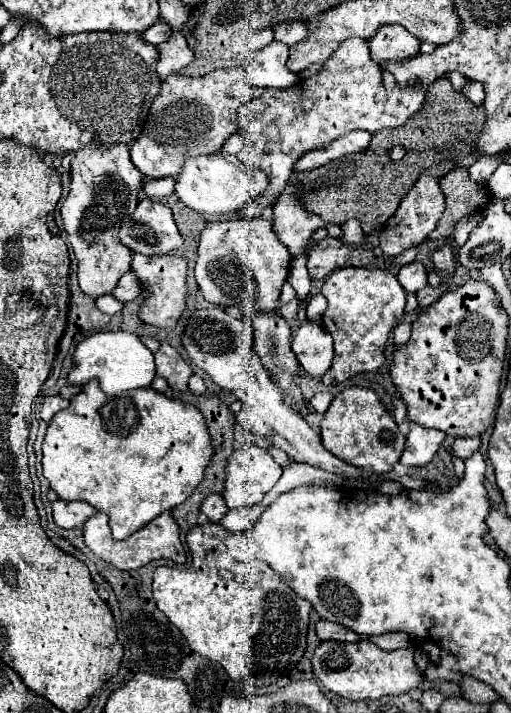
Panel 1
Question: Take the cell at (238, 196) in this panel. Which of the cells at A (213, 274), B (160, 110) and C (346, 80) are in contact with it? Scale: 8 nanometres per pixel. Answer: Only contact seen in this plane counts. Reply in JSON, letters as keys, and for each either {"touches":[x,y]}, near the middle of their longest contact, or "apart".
{"A":{"touches":[217,218]},"B":{"touches":[195,156]},"C":{"touches":[254,197]}}

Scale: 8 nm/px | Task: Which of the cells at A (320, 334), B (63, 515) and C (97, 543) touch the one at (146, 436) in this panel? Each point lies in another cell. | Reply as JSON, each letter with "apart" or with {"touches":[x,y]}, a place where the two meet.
{"A":"apart","B":{"touches":[79,500]},"C":{"touches":[131,534]}}

